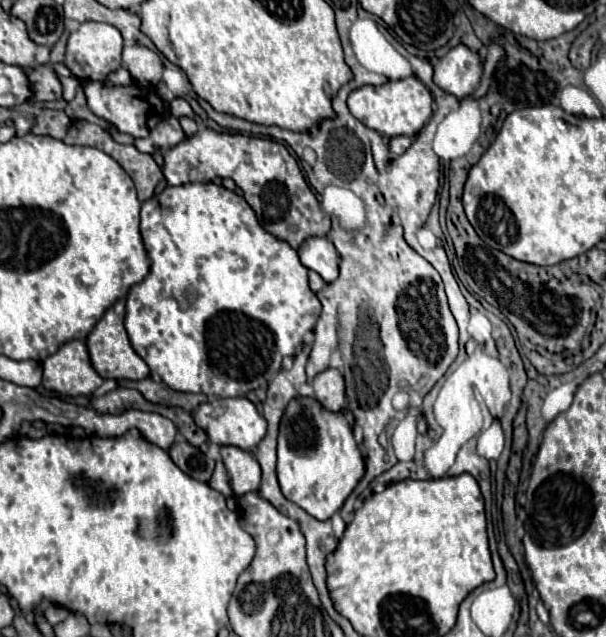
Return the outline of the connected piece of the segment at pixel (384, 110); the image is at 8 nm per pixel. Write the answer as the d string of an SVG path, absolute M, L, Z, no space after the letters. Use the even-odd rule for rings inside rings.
M408 76L404 80L390 80L382 86L364 86L352 92L348 98L348 108L362 124L380 132L382 136L392 138L404 134L412 138L432 116L432 96L416 76Z

